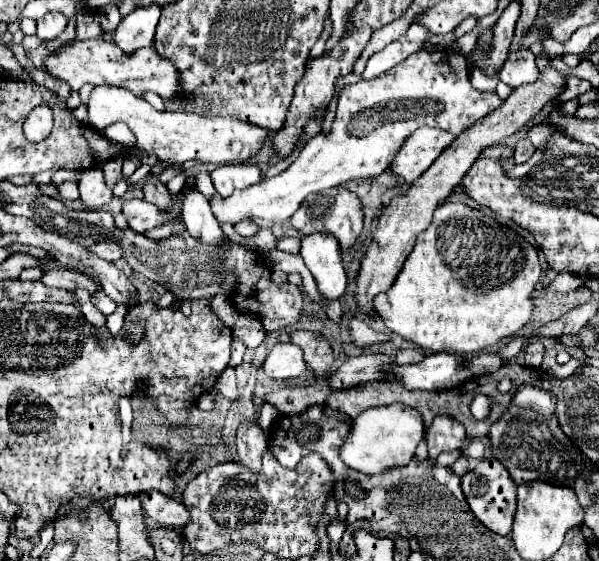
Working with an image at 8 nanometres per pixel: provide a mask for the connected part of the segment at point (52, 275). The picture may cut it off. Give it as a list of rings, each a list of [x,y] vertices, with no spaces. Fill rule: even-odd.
[[[50,267],[42,273],[40,281],[46,285],[46,287],[56,287],[56,289],[88,289],[90,293],[92,291],[98,291],[100,285],[96,285],[88,275],[76,271],[76,269],[66,269],[66,267]]]

